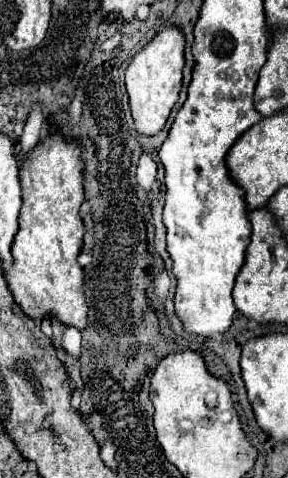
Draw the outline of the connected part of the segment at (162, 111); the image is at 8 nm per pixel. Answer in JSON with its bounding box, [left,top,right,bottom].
[126,28,184,136]

